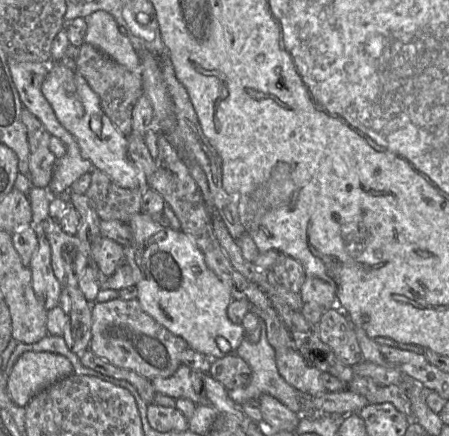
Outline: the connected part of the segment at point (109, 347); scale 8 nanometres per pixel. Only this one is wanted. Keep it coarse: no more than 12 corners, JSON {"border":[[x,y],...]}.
{"border":[[139,301],[92,305],[89,350],[152,380],[189,345]]}

